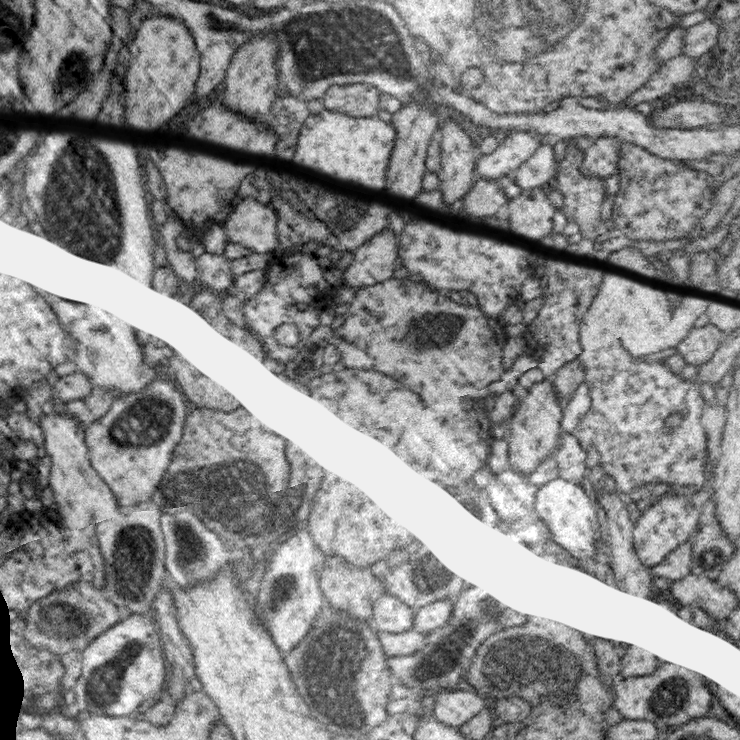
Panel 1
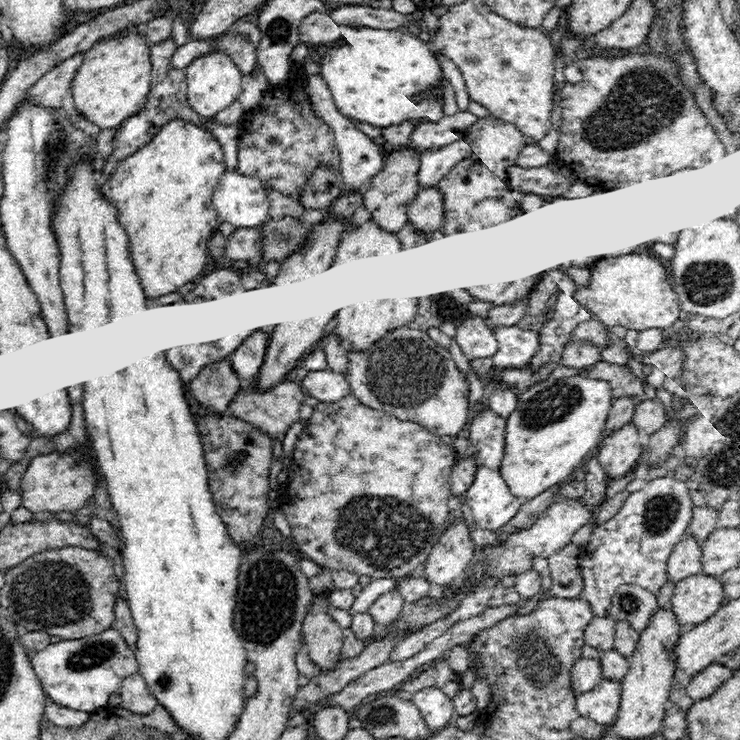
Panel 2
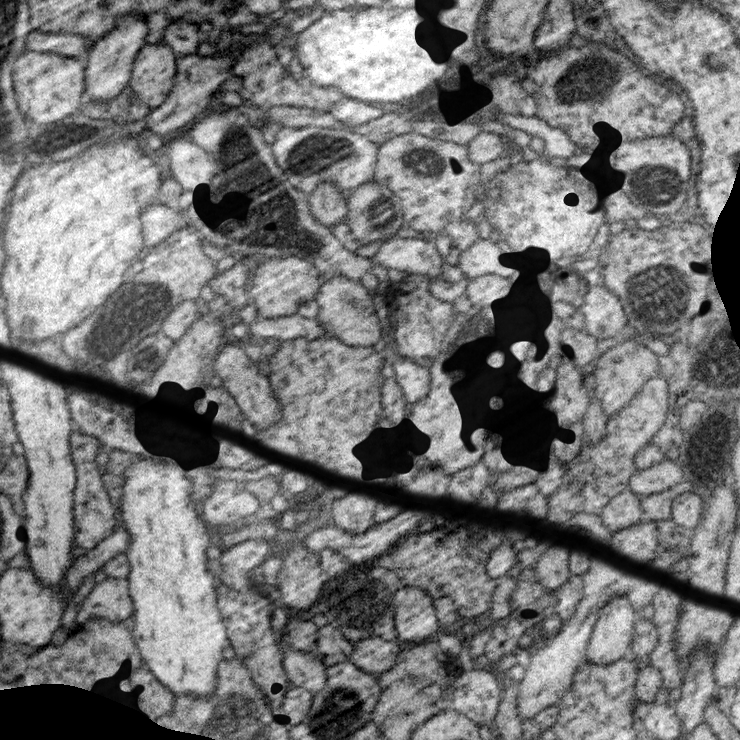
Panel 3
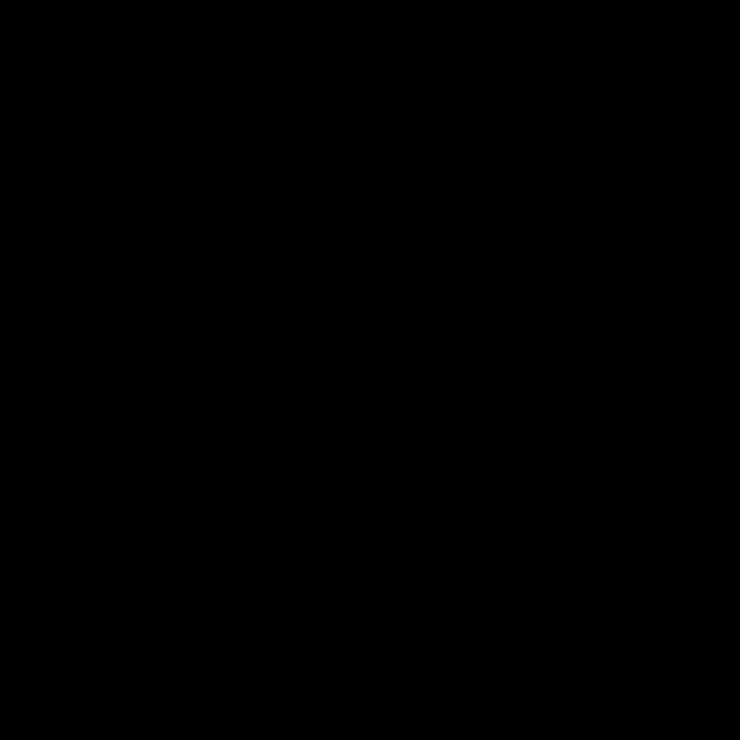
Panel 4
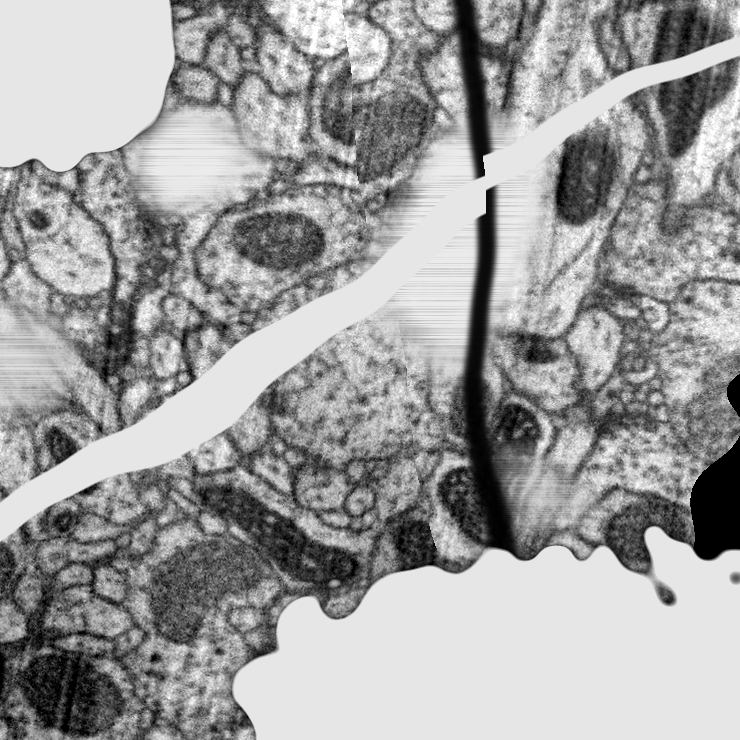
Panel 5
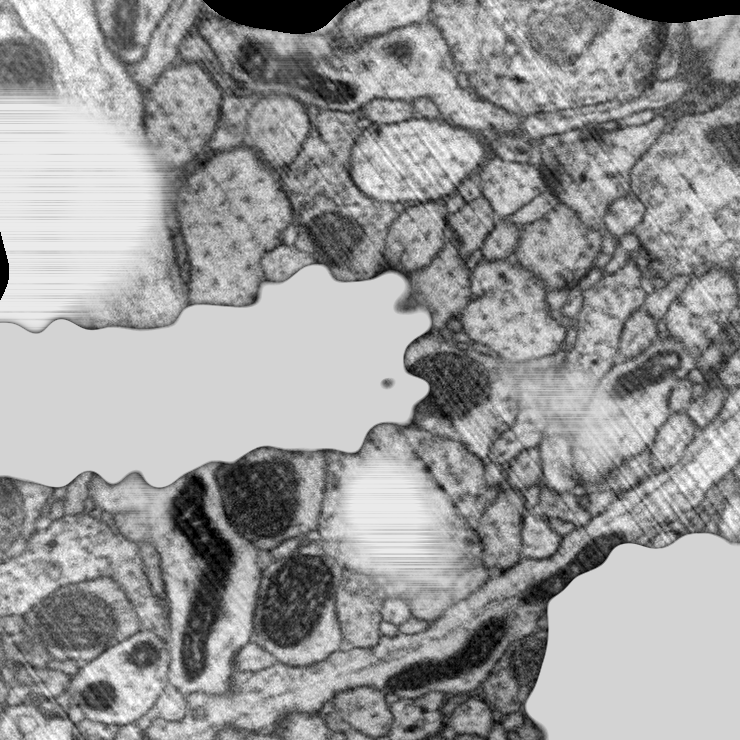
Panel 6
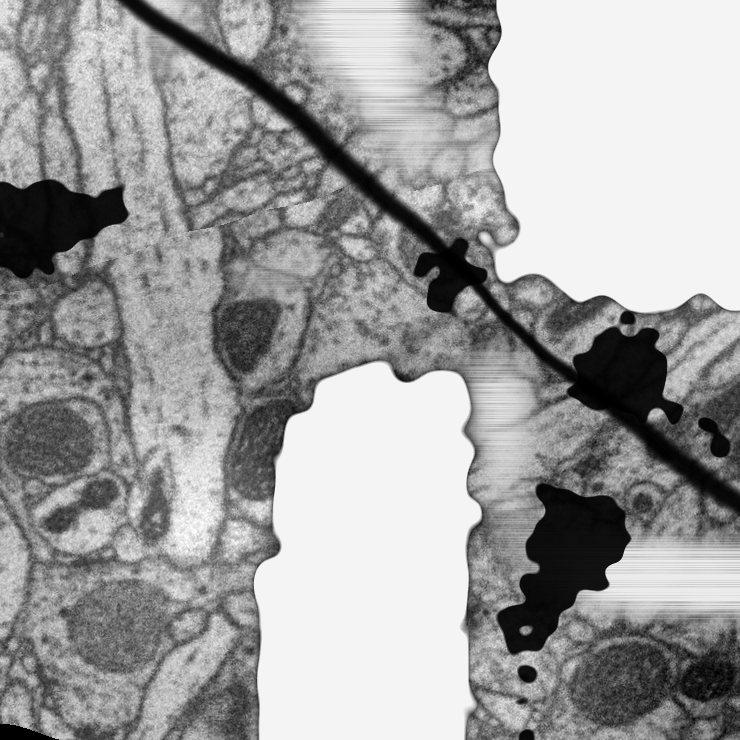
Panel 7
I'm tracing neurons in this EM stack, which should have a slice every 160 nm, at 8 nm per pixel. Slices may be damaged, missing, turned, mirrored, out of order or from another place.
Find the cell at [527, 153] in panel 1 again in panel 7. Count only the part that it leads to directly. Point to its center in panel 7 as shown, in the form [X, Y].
[475, 93]

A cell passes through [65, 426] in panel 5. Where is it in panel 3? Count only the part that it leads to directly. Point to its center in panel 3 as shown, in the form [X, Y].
[591, 484]

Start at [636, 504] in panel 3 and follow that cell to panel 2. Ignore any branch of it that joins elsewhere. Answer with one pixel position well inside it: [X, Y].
[686, 560]

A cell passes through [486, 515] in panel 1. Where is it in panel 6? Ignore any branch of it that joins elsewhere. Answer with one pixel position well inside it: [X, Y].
[428, 606]

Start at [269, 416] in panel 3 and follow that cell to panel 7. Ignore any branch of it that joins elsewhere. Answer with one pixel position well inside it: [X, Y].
[297, 252]

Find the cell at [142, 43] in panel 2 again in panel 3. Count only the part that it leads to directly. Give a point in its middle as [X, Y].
[49, 87]

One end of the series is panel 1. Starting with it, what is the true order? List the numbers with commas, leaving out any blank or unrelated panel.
1, 5, 6, 7, 2, 3

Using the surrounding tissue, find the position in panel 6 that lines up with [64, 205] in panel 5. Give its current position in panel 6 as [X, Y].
[639, 342]

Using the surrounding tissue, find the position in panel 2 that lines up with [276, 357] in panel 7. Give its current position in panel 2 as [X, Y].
[259, 498]

